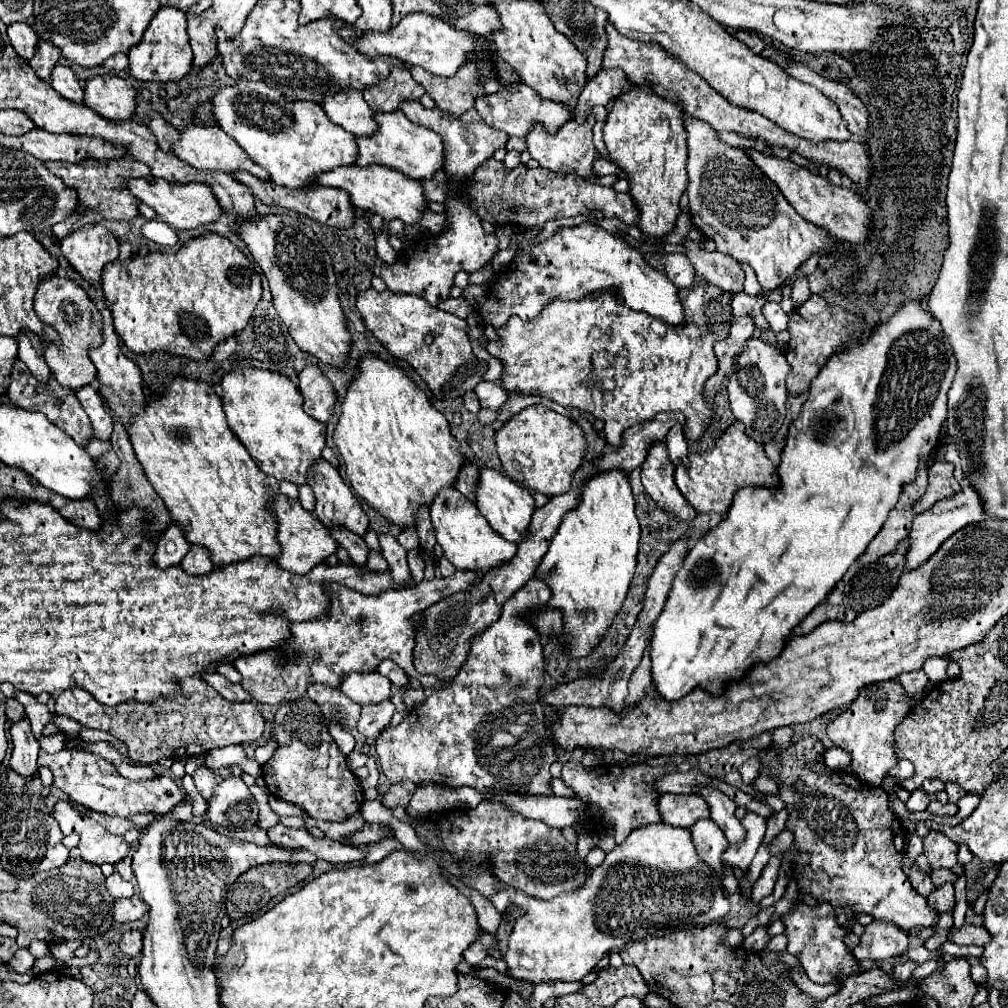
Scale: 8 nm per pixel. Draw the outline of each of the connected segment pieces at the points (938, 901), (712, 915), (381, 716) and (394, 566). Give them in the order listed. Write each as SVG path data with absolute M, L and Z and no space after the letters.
M941 883L939 887L933 889L933 893L931 893L927 899L929 899L929 905L931 905L935 911L939 911L939 913L951 909L953 903L955 903L953 885L951 885L951 883Z
M665 823L633 829L621 845L607 853L599 867L593 867L591 873L587 873L587 881L579 885L579 889L571 889L571 893L559 893L559 897L553 897L551 901L539 901L537 897L527 897L509 886L494 895L491 902L497 910L500 904L510 903L525 909L525 915L515 921L505 961L513 977L527 979L531 983L557 979L581 981L607 953L623 949L623 945L631 941L655 935L657 931L675 929L679 923L707 925L729 913L729 901L723 895L721 879L713 873L713 869L709 869L707 863L699 859L689 829L671 827Z
M391 699L381 701L377 705L367 705L361 709L361 717L357 723L357 729L361 735L369 737L369 739L377 739L377 735L389 725L391 715L393 715L395 707L391 703Z
M379 533L379 545L381 545L383 557L389 563L393 579L397 583L409 581L411 573L409 573L409 567L407 567L407 551L397 543L397 539L391 533Z

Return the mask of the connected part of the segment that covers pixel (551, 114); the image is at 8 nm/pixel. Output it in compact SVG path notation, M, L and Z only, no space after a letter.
M513 83L505 89L501 89L499 93L493 93L487 97L477 97L475 109L479 111L481 119L489 127L495 127L513 137L525 137L525 133L529 133L527 129L531 129L535 123L541 123L541 125L545 125L545 129L549 133L555 133L563 123L567 123L571 119L571 115L563 109L561 103L539 97L539 93L535 93L535 89L527 87L525 83Z

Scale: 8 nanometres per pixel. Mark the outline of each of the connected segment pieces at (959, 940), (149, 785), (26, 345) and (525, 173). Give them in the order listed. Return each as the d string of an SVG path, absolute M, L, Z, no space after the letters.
M963 925L961 929L951 929L949 933L949 941L957 943L957 945L987 945L987 941L991 933L987 933L983 927L975 927L975 925Z
M63 749L59 753L39 753L39 767L49 767L55 777L55 787L69 795L75 803L93 809L97 813L107 813L115 817L127 817L131 813L169 813L177 803L185 799L185 793L169 777L155 777L147 781L129 781L117 773L113 763L87 749Z
M21 331L17 335L17 341L19 341L19 359L29 367L29 371L33 373L33 377L37 377L37 381L41 383L47 383L49 379L49 367L43 359L43 345L39 343L41 339L31 335L29 331Z
M487 159L473 175L473 181L469 183L469 197L471 207L479 213L479 217L493 225L515 225L515 227L543 227L549 219L559 217L575 217L585 215L593 211L601 211L603 217L617 217L625 225L635 225L639 217L639 209L629 197L629 193L617 193L611 187L601 187L595 183L589 183L583 177L577 175L555 175L547 169L525 169L525 165L519 165L513 171L507 171L503 163L495 159Z

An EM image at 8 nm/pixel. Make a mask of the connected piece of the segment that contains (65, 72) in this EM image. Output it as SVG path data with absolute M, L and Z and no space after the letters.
M55 65L55 69L51 71L51 87L61 97L67 97L73 103L83 103L83 89L69 65Z

